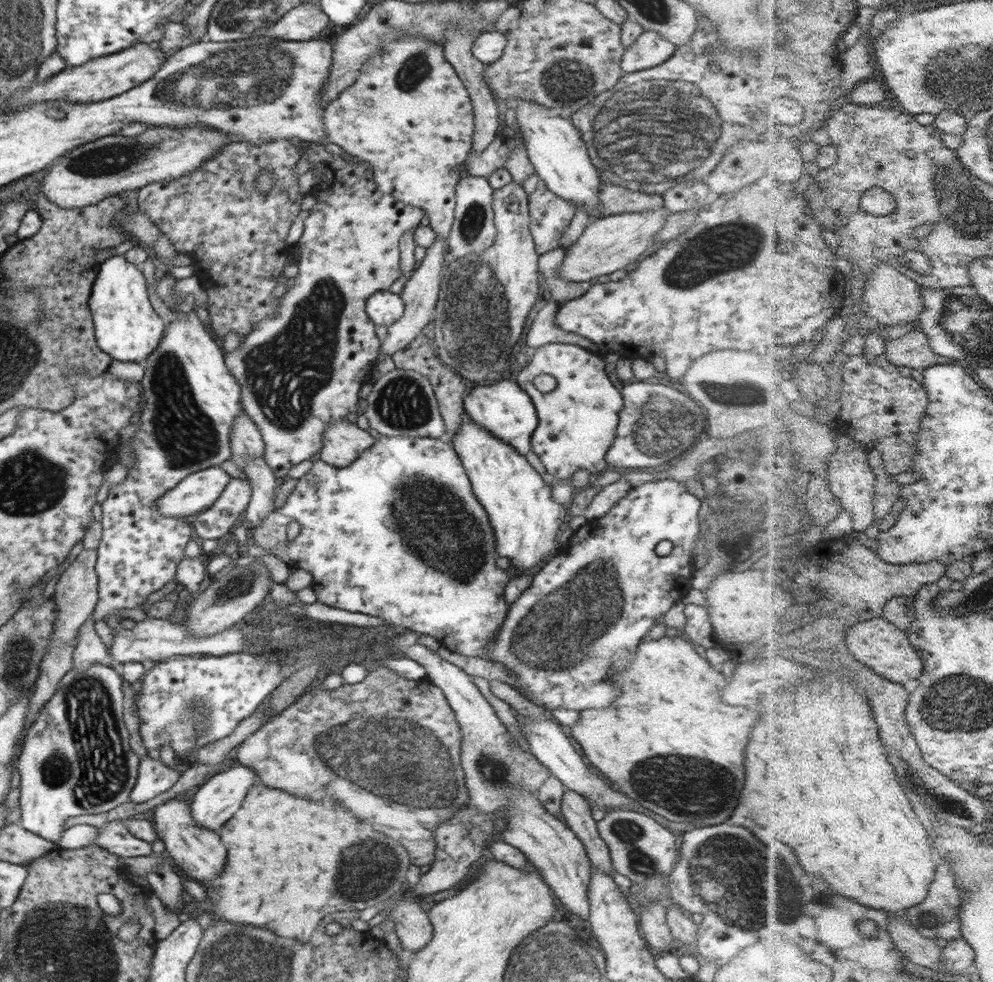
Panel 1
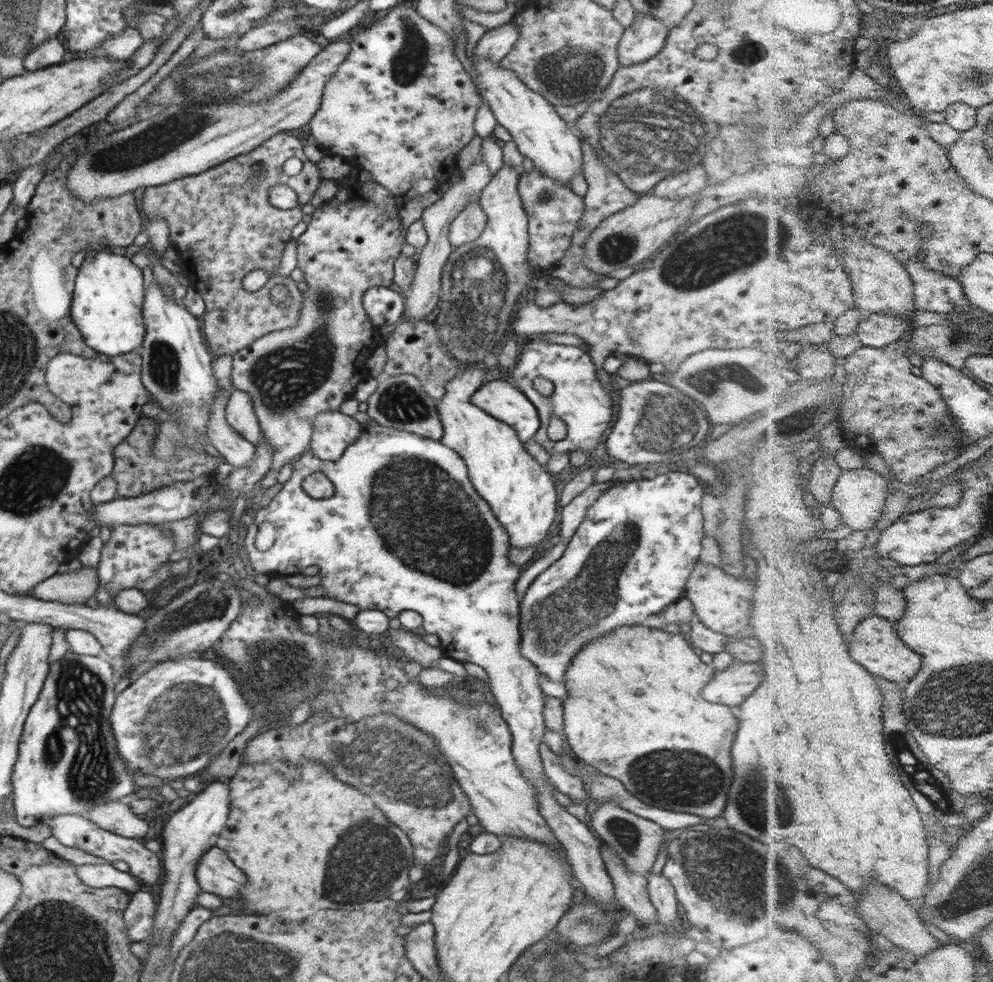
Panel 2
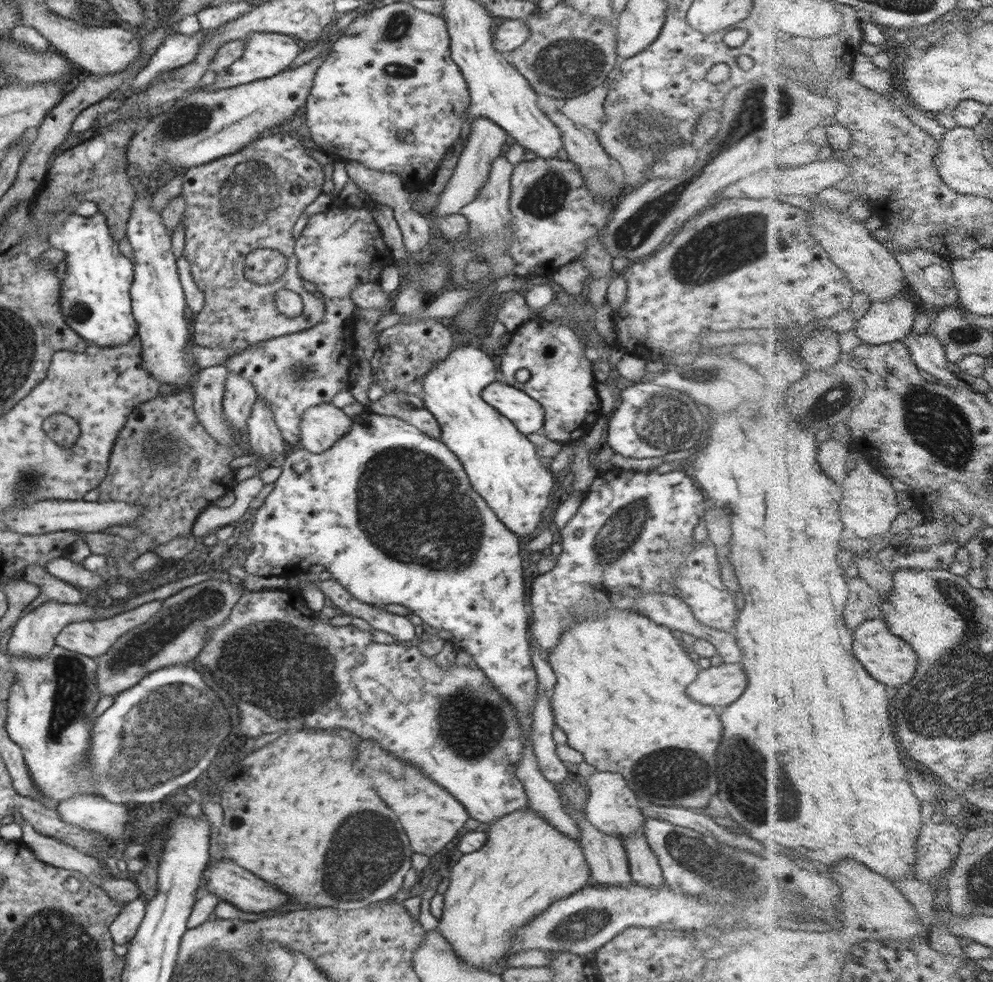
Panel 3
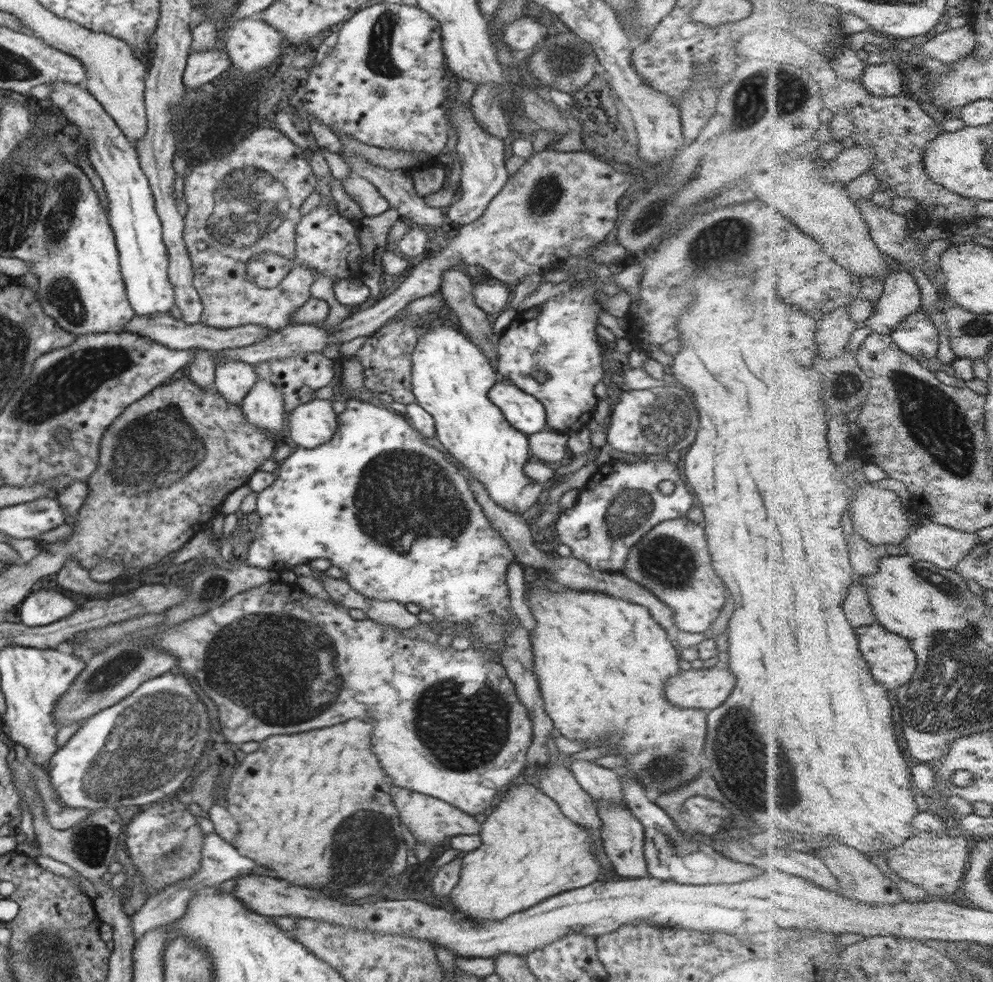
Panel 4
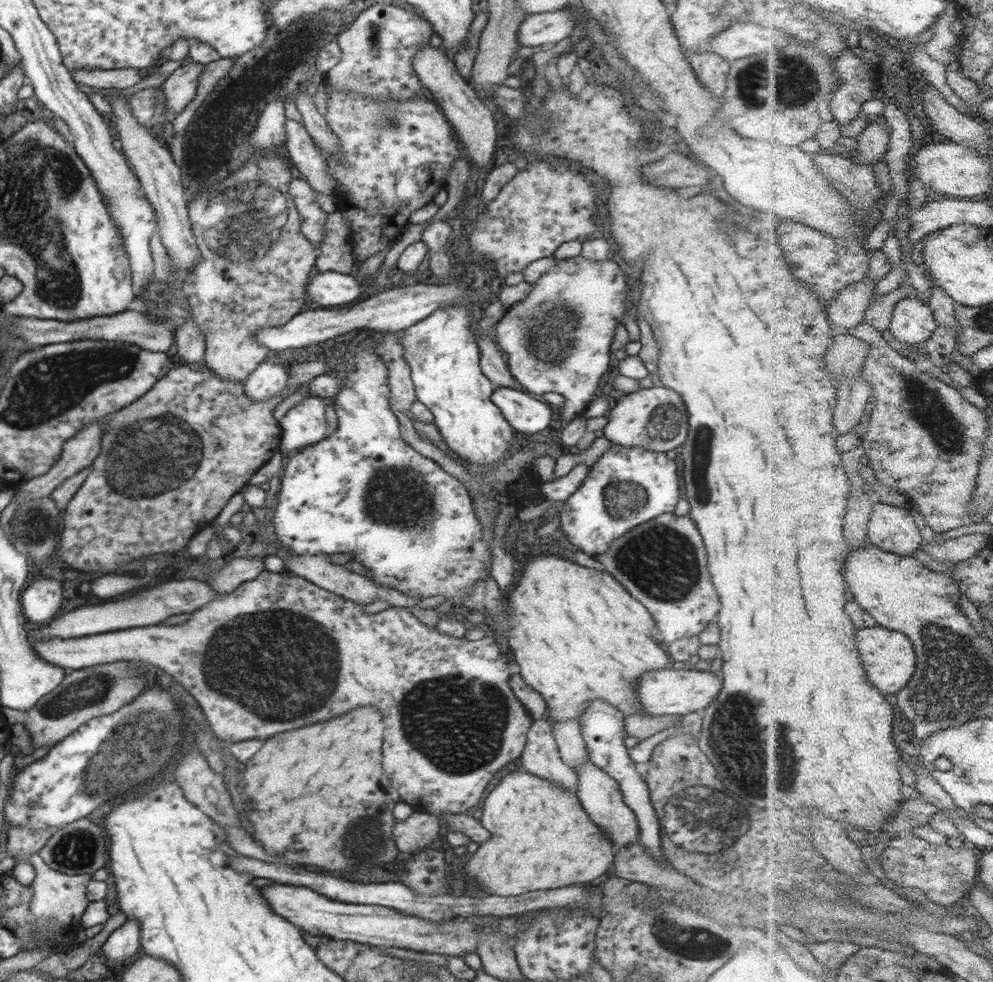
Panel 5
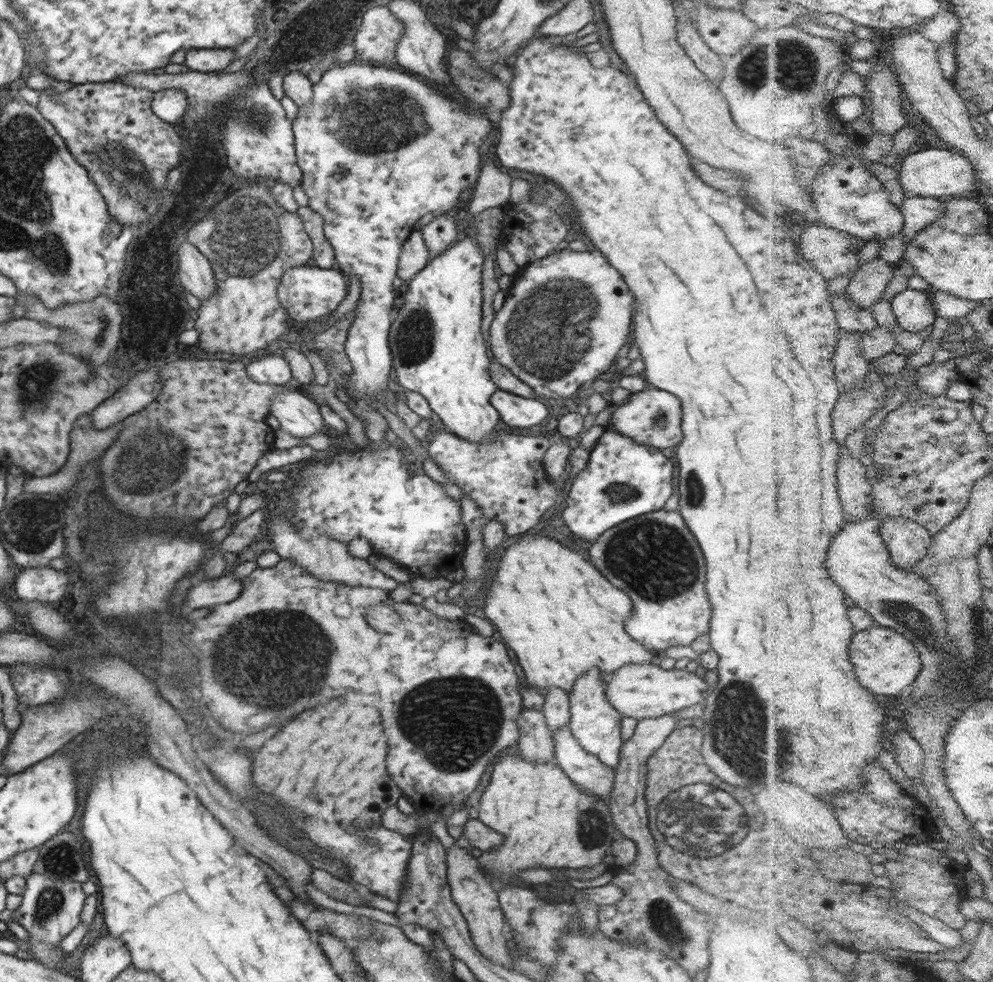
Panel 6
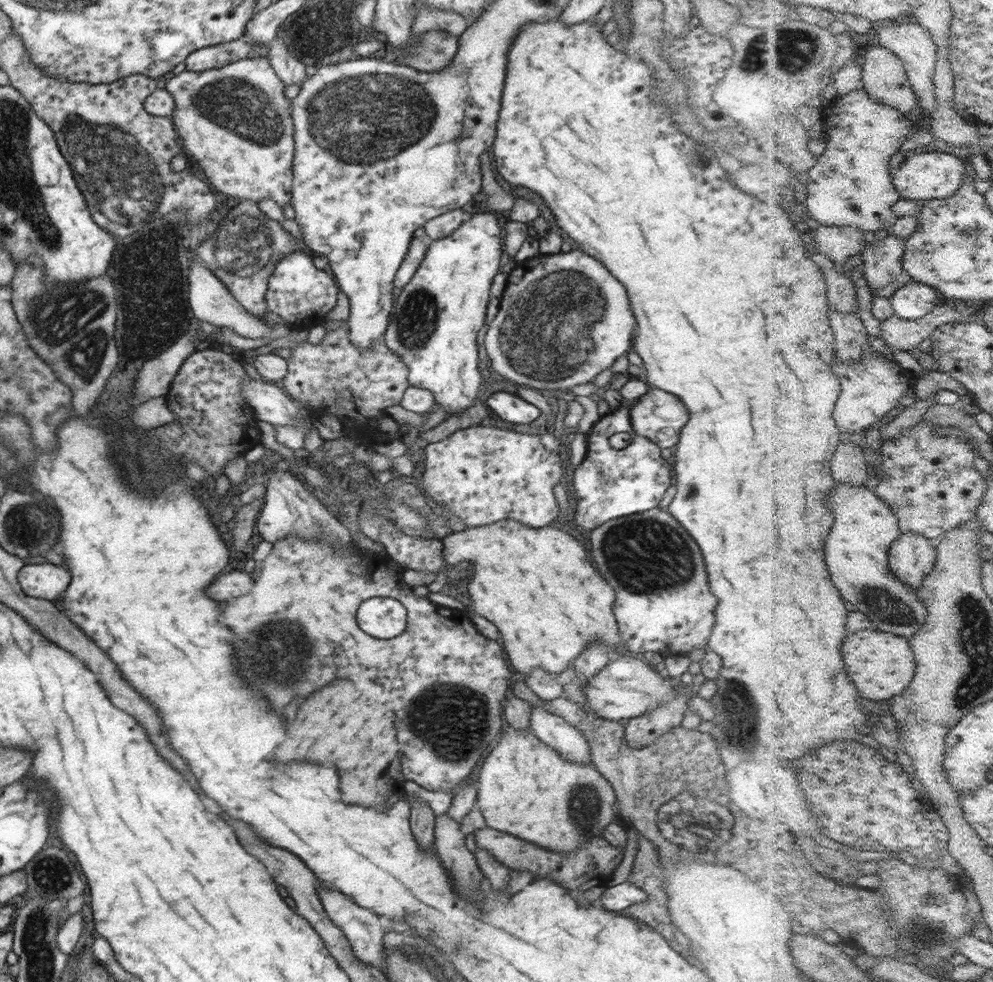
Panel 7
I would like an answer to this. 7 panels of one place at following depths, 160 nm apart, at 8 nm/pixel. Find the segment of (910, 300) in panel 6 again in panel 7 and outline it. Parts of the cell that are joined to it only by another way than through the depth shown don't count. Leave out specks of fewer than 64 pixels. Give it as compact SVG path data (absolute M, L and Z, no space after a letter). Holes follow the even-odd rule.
M915 280L899 288L891 301L898 316L918 320L932 314L939 305L940 298L935 286Z

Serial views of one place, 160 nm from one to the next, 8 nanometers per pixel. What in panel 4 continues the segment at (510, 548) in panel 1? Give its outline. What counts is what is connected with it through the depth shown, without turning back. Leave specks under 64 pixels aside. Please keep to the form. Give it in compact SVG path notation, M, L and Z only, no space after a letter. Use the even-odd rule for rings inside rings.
M445 325L430 326L415 344L412 361L412 391L415 402L432 417L438 439L450 452L458 464L462 464L473 479L479 480L488 491L490 498L513 513L523 514L549 487L538 483L524 474L524 466L533 459L529 452L527 436L514 429L502 415L502 412L488 400L488 393L499 381L495 366L487 356L467 338L452 327Z

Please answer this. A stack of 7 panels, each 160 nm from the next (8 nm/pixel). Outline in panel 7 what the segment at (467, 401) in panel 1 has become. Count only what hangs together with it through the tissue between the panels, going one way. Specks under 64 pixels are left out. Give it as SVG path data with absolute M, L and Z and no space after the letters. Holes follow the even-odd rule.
M496 390L484 399L484 405L502 420L512 424L529 425L540 416L541 411L536 406L514 393Z

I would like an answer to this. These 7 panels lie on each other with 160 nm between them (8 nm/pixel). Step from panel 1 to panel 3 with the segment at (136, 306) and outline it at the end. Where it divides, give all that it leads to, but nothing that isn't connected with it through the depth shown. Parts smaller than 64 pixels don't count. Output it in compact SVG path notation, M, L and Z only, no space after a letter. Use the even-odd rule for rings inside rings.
M62 211L53 218L49 240L56 250L65 252L66 272L61 280L61 313L66 324L85 341L103 347L117 347L137 334L137 322L131 307L130 286L134 280L134 263L120 252L118 242L109 233L105 216L97 212L90 217Z

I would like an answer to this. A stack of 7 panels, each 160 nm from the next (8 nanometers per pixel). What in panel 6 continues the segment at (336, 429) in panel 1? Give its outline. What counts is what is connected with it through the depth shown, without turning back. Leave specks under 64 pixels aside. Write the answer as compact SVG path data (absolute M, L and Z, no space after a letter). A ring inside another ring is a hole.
M289 389L276 393L270 405L270 415L276 418L284 432L294 438L308 438L326 431L320 407L302 393Z

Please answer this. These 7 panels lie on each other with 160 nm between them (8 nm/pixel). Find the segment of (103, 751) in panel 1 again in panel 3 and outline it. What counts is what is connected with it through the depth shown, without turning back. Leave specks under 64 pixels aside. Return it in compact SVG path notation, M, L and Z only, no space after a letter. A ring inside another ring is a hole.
M54 645L48 654L41 657L12 657L8 660L12 664L14 670L13 681L9 686L9 693L7 698L7 717L5 722L5 729L7 730L8 736L21 748L28 772L30 773L31 779L34 781L35 787L39 788L39 791L54 799L57 804L64 799L69 799L75 794L92 794L93 792L93 772L89 769L89 760L85 756L85 752L89 747L89 740L91 737L91 728L95 719L89 719L90 714L94 710L98 700L100 700L101 692L96 680L96 672L98 672L98 664L95 659L89 656L84 656L76 652L72 652L62 648L61 646Z

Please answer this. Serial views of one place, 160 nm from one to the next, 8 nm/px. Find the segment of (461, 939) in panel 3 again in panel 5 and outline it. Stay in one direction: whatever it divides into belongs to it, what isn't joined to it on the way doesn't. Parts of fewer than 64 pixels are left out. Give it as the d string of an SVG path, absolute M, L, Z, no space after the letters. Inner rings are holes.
M522 768L517 771L512 771L508 776L500 780L500 783L486 796L484 800L484 808L482 808L482 816L479 821L481 825L491 834L491 839L480 844L477 851L472 855L471 859L465 863L465 871L468 876L469 884L476 892L486 896L520 896L528 892L550 891L556 888L566 888L568 886L585 886L607 873L610 866L615 859L616 847L613 842L608 838L605 832L590 818L590 815L583 809L578 797L565 789L564 785L560 783L549 781L535 774L529 773Z

